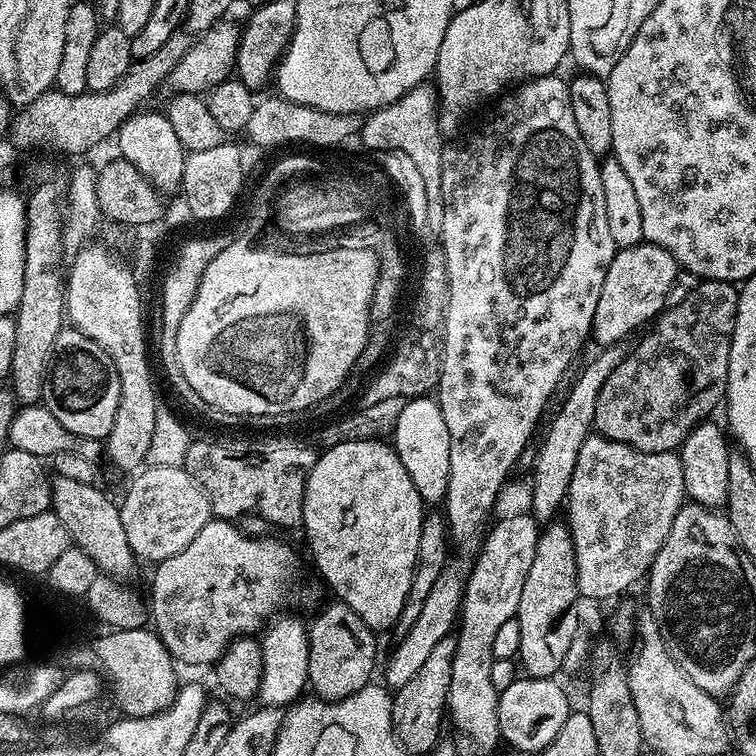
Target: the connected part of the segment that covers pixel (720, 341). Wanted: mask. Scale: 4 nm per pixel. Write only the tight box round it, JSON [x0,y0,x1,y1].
[594,280,740,452]

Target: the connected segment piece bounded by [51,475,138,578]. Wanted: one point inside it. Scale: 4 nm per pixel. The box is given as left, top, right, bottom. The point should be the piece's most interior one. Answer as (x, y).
(94, 523)

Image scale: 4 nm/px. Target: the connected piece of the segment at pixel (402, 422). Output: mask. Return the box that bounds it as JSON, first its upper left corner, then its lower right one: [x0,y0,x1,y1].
[394,395,450,505]

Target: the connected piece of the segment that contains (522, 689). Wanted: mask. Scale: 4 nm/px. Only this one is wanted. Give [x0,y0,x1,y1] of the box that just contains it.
[498,675,570,754]

